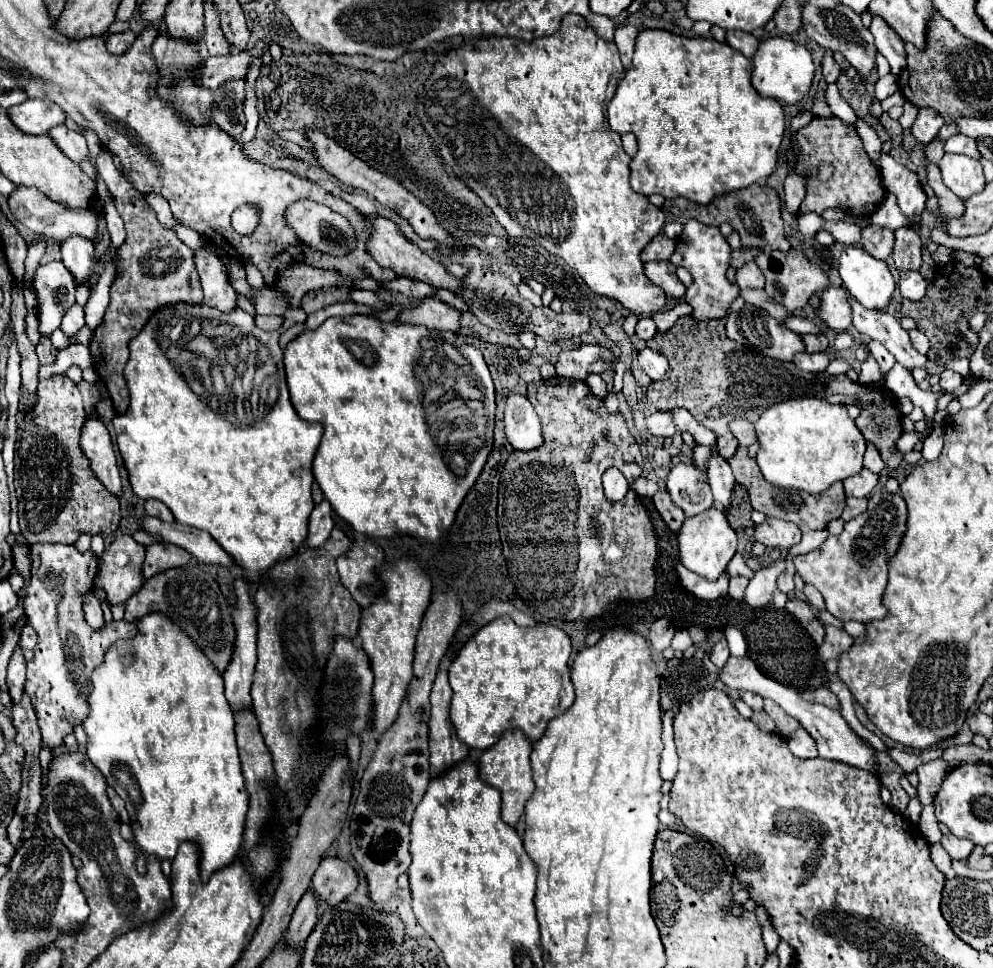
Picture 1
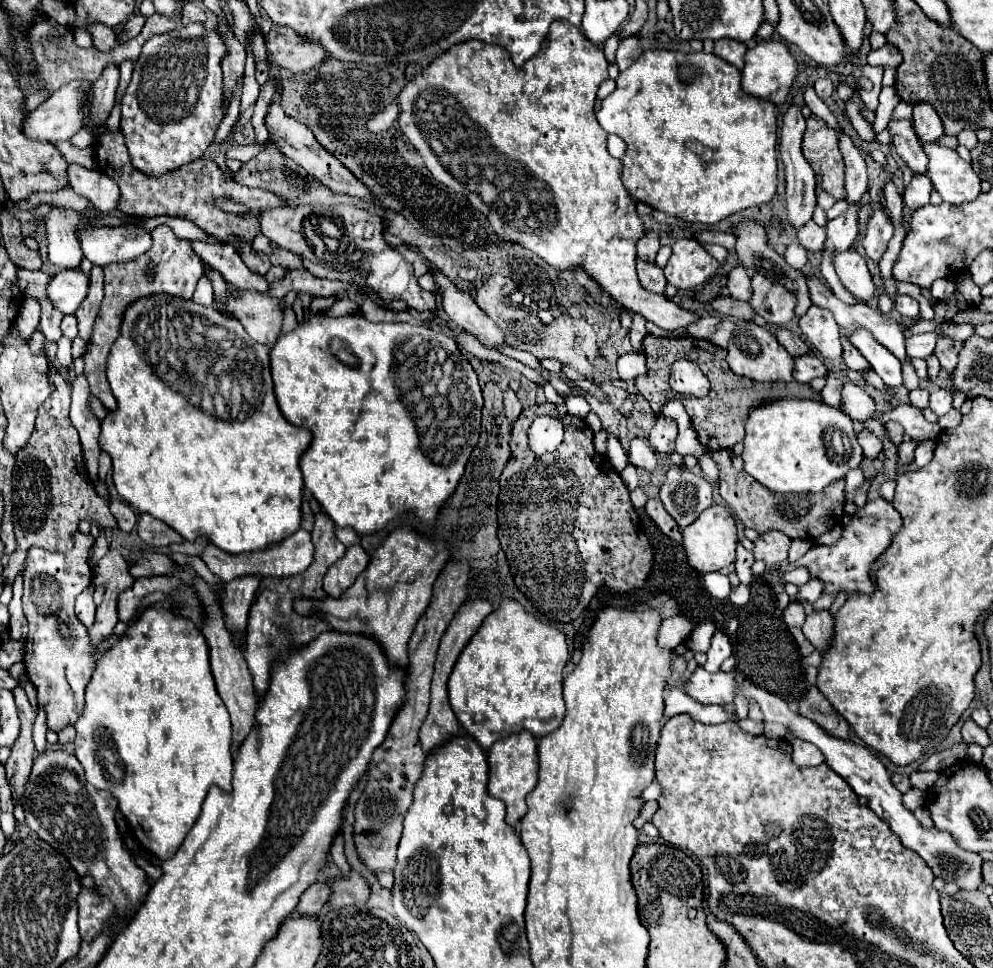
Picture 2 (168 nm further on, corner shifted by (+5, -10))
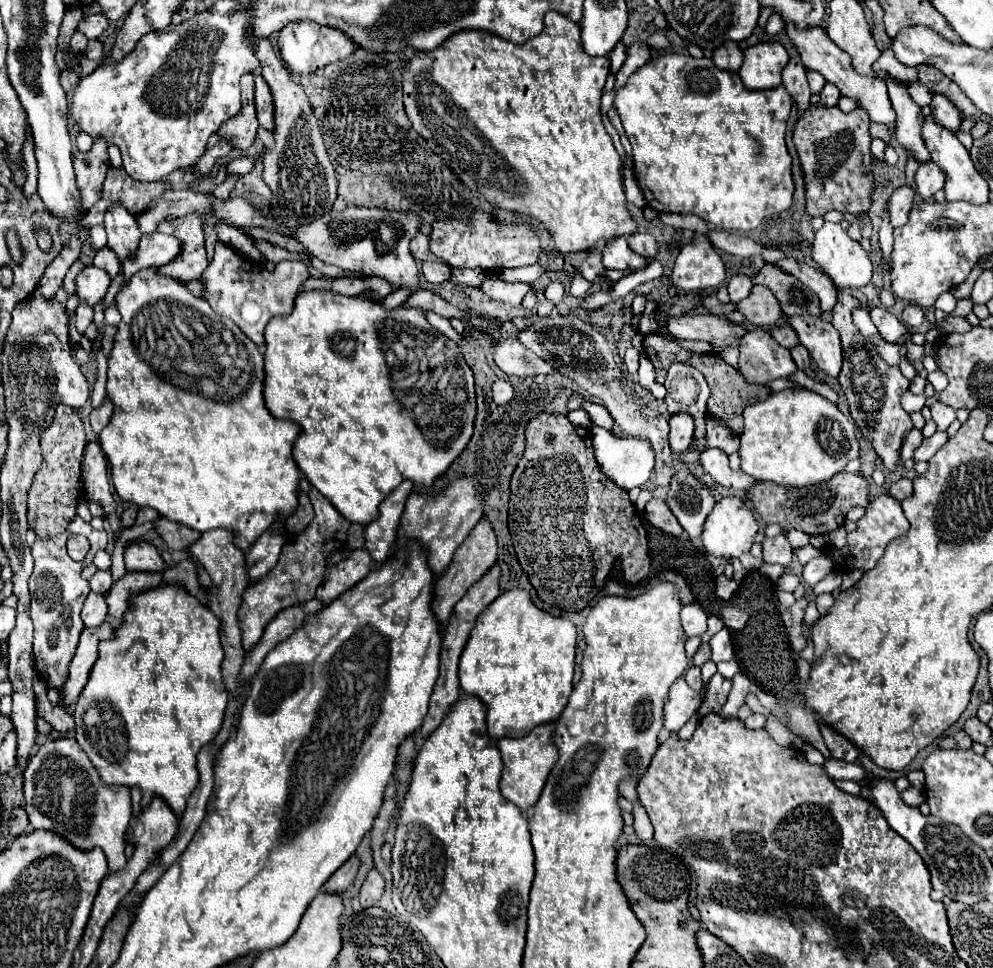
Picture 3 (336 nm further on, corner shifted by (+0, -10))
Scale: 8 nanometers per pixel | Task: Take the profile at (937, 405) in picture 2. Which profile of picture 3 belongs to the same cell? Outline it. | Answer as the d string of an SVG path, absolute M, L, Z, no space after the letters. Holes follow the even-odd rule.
M940 401L934 403L930 407L930 411L932 411L932 419L934 419L938 431L946 431L950 427L950 423L956 419L956 411L952 407L944 407L944 403L940 403Z

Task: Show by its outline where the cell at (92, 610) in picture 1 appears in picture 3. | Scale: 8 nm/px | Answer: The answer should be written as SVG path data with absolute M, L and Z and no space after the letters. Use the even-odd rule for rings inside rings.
M90 593L84 601L84 609L82 609L82 621L86 627L98 627L106 621L108 615L108 605L104 601L104 595L98 593Z

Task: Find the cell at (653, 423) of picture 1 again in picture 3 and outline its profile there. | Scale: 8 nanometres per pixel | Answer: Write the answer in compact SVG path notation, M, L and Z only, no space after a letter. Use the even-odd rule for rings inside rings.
M676 413L670 417L670 447L674 453L684 453L694 435L694 419L688 413Z

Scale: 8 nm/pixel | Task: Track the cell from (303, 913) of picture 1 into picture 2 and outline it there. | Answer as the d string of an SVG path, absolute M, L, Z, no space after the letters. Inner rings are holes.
M317 881L317 883L313 883L303 895L301 895L301 899L299 899L299 903L297 903L297 907L295 907L295 911L291 913L291 917L317 917L321 911L323 911L323 907L325 907L325 903L327 903L327 899L329 899L329 887L327 887L327 883L325 881Z

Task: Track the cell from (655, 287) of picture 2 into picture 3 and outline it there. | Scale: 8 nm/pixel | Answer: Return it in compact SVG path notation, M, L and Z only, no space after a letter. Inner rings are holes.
M618 237L606 243L604 251L602 251L602 261L606 269L632 269L632 271L640 271L646 265L646 259L642 255L636 255L628 245L626 245L626 237Z

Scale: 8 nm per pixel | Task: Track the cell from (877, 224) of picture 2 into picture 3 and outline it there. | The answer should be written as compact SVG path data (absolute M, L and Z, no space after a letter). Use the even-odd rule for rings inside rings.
M908 185L898 187L890 197L890 221L892 227L902 227L908 221L908 213L914 205L914 189Z

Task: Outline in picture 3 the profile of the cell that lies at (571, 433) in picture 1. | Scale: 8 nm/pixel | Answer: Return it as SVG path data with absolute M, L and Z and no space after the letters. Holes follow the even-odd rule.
M564 415L534 417L526 427L524 457L510 483L510 535L516 555L530 555L518 561L540 593L538 597L568 613L582 611L602 591L616 559L628 559L628 569L636 569L638 581L650 575L642 521L628 493L602 475L590 437L588 429L572 425Z

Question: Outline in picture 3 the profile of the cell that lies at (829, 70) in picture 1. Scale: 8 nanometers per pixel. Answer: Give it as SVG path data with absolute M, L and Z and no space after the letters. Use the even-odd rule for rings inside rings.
M826 83L824 89L822 89L822 93L820 93L820 99L822 99L822 103L826 107L836 107L836 103L840 99L840 91L836 91L836 87L832 87L832 85Z

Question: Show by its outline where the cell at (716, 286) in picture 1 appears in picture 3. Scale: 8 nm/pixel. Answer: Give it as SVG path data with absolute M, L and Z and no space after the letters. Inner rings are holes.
M696 237L680 249L672 271L672 283L676 287L684 291L708 289L718 287L724 279L724 263L708 237Z

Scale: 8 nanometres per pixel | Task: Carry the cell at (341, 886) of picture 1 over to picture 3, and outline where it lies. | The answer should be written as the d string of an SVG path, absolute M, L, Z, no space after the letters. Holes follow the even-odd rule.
M372 869L368 873L362 889L360 889L360 903L362 903L362 907L364 909L374 907L380 901L382 893L384 893L384 877L376 869Z

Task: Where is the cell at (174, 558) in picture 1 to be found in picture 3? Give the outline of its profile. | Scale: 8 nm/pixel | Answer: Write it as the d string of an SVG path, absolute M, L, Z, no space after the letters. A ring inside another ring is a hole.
M130 543L124 551L128 571L164 571L164 561L152 543Z

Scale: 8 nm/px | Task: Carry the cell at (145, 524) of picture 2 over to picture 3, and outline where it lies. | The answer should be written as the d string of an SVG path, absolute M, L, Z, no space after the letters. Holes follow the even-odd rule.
M160 517L156 521L156 531L164 539L164 543L168 545L168 549L174 549L174 551L182 551L182 549L190 547L202 535L196 529L188 529L186 525L180 525L176 521L168 521L164 517Z

